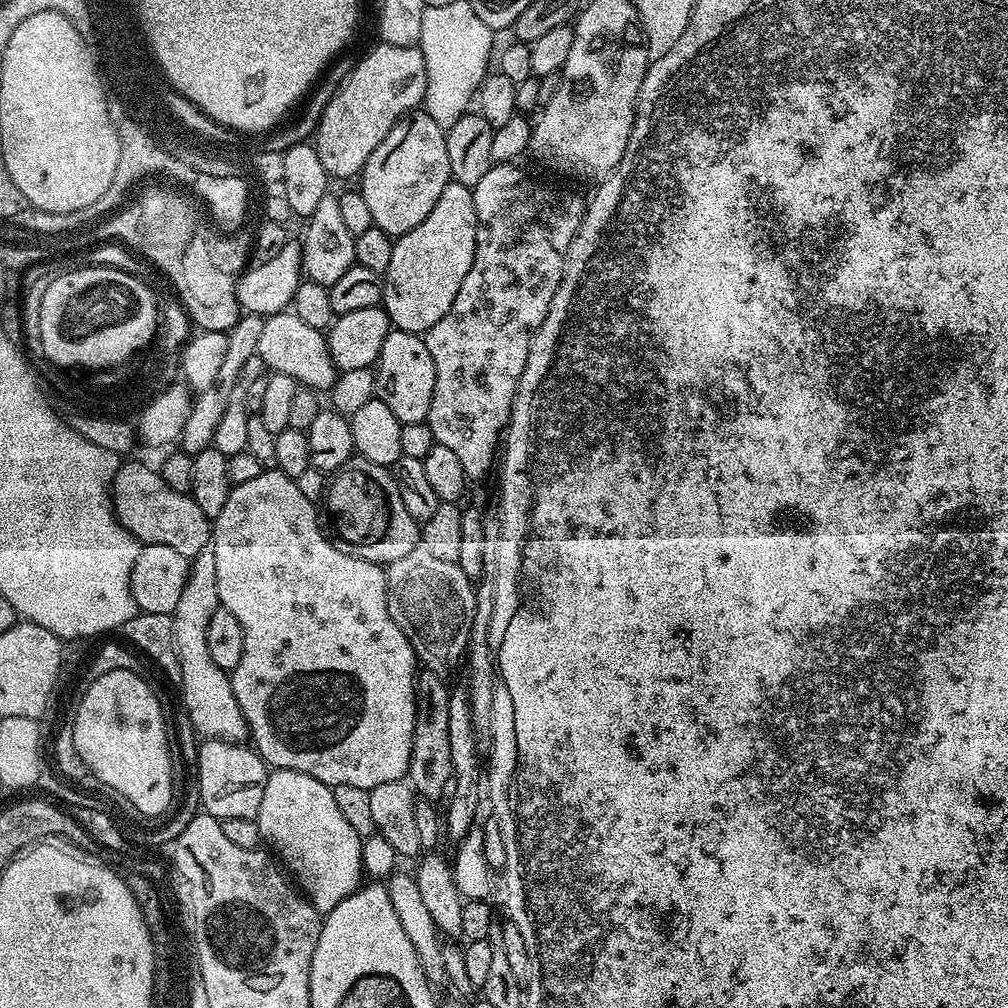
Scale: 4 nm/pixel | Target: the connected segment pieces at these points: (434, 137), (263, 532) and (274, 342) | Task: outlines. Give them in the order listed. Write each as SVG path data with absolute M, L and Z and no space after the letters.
M423 110L409 112L378 142L378 150L370 154L362 175L358 180L358 191L366 198L366 206L370 206L370 218L373 225L393 238L406 234L434 210L434 202L438 202L438 194L452 180L450 170L450 154L446 154L446 132L430 114Z
M261 470L258 478L235 485L229 491L222 514L214 518L210 547L214 554L220 606L238 618L244 635L242 658L230 672L234 698L238 698L238 706L248 723L251 743L265 764L273 769L289 768L310 774L310 778L318 778L318 782L332 788L358 786L371 790L383 783L403 781L408 774L411 743L414 742L418 661L406 634L402 634L402 630L398 630L398 622L390 618L387 571L381 565L335 548L322 527L317 505L304 497L294 480L278 470Z
M290 310L275 312L265 319L256 354L262 358L265 369L278 374L290 374L297 385L313 390L331 389L338 375L325 333L314 330L314 326L306 326L306 322L302 322L302 318Z

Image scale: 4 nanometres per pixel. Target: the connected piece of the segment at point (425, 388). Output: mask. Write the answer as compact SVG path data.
M390 330L382 342L380 356L374 365L376 374L375 399L386 402L400 425L425 422L430 414L430 398L434 398L434 358L426 350L423 335Z

